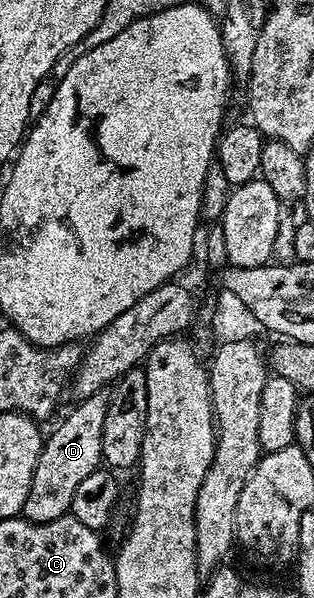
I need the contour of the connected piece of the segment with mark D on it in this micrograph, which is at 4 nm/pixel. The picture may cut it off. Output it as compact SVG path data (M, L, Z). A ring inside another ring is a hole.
M102 391L79 401L75 405L77 408L52 433L47 433L44 449L40 451L38 466L34 470L34 482L30 482L30 494L26 494L23 519L41 524L69 515L74 490L78 490L79 484L95 468L101 467L102 426L106 426L108 398L109 393Z

